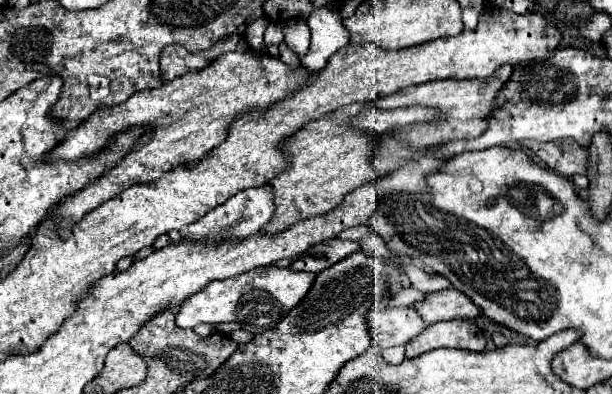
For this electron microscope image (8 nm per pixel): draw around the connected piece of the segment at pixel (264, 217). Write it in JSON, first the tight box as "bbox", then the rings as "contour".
{"bbox":[181,185,273,241],"contour":[[[269,185],[253,187],[237,193],[227,203],[211,209],[201,221],[195,221],[193,225],[181,229],[183,241],[195,241],[195,239],[209,239],[209,237],[229,237],[229,241],[241,241],[245,237],[251,237],[257,233],[273,215],[273,189]]]}

